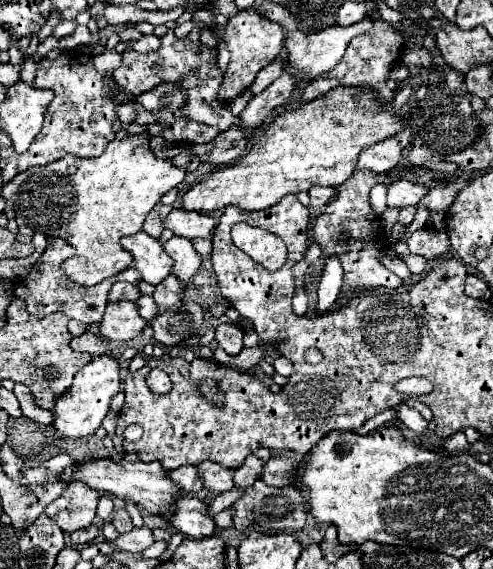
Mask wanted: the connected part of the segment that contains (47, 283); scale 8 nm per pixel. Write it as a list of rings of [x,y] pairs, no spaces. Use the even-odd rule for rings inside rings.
[[[53,239],[53,243],[47,245],[45,253],[41,255],[40,261],[33,266],[29,275],[24,281],[19,282],[18,286],[15,286],[14,293],[17,298],[26,302],[29,314],[35,317],[45,317],[49,313],[61,311],[69,319],[77,319],[77,321],[83,321],[87,325],[99,323],[103,319],[105,307],[109,303],[109,291],[111,291],[111,285],[115,283],[115,279],[105,279],[105,285],[93,285],[87,289],[77,285],[77,283],[71,285],[67,275],[61,271],[61,265],[65,259],[73,257],[73,253],[75,253],[75,249],[67,241]],[[85,295],[87,295],[87,299],[83,299]]]

